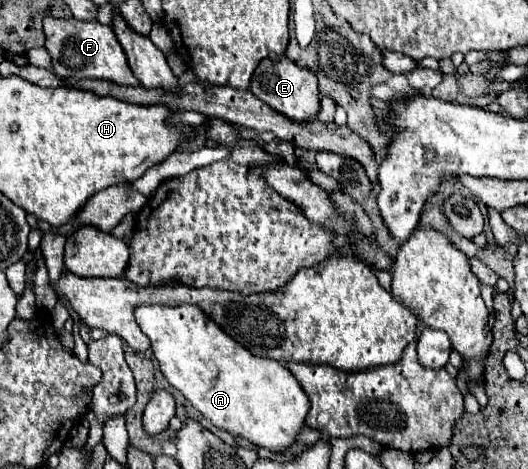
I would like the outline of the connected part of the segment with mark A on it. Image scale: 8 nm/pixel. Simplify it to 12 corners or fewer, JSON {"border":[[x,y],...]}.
{"border":[[136,307],[160,371],[214,427],[282,453],[310,399],[200,307]]}

